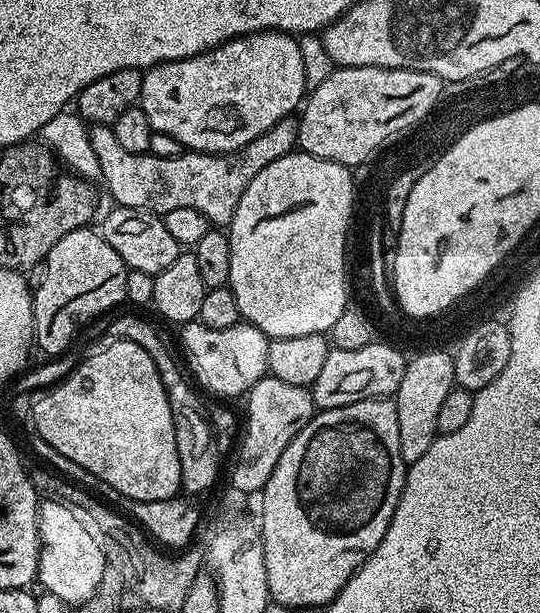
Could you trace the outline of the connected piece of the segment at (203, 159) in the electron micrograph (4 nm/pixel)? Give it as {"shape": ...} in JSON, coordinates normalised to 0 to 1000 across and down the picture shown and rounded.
{"shape":[[[543,192],[520,194],[496,217],[481,217],[474,230],[459,230],[435,246],[413,253],[387,253],[376,246],[339,245],[331,253],[293,254],[280,250],[246,253],[237,243],[222,243],[222,230],[215,230],[209,206],[174,204],[165,209],[170,245],[178,248],[178,263],[185,263],[185,292],[196,297],[196,312],[213,326],[220,338],[283,344],[289,351],[304,352],[311,341],[363,341],[363,347],[378,347],[378,354],[391,367],[422,367],[437,347],[437,334],[444,334],[444,321],[452,321],[452,308],[494,269],[504,269],[519,256],[537,251],[546,245],[552,232],[552,204]]]}

